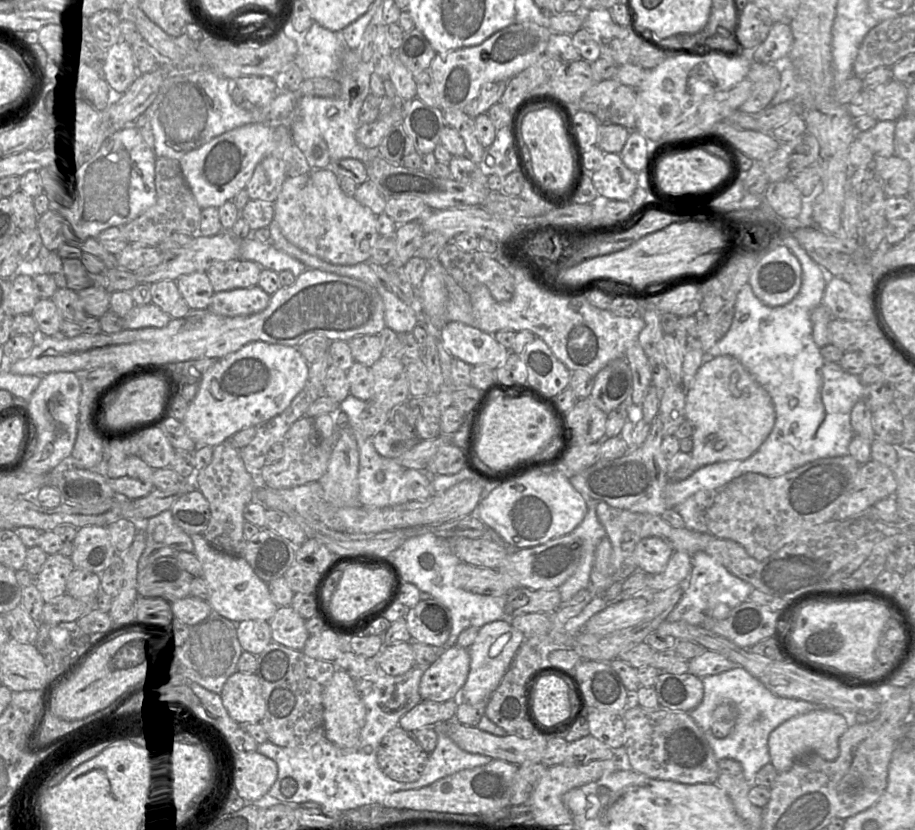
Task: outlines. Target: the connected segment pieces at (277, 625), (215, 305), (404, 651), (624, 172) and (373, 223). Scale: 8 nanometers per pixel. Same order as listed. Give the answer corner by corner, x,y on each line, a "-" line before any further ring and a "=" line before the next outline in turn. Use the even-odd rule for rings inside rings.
278,607
269,624
274,642
294,650
303,650
310,634
305,619
292,607
=
258,285
228,288
215,291
210,308
227,315
249,315
265,309
270,296
=
397,643
384,646
376,657
381,671
387,675
402,675
415,666
414,652
411,643
=
617,153
604,154
591,181
598,195
610,200
629,200
639,186
638,174
624,165
=
311,169
289,176
273,202
274,221
290,242
327,262
339,265
368,262
381,236
377,215
353,196
345,194
338,179
330,169

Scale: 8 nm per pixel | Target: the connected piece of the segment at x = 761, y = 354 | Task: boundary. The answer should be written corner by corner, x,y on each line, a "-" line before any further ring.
786,237
778,246
786,246
799,260
802,269
802,285
797,296
788,304
770,307
761,302
753,293
749,284
744,285
736,300
733,322
725,334
709,351
709,357
732,356
769,393
776,412
774,427
760,448
745,460
733,460
710,464
694,471
687,479
669,480
664,498
667,509
676,510
684,520
684,527
696,532
708,532
704,522
703,505
693,510
687,500
699,491
715,491
725,488
733,480
749,474
761,474
767,477
779,477
810,462
848,455
848,448
855,432
851,426
851,411
861,401
864,384
858,376
845,372
838,363
827,361
812,336
811,312
823,303
828,282
834,278
830,272
821,268
805,251
795,237

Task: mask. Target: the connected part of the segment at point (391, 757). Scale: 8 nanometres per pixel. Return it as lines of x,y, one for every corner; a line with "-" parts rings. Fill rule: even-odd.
397,726
381,741
377,761
381,770
391,779
411,783
424,772
429,758
413,732

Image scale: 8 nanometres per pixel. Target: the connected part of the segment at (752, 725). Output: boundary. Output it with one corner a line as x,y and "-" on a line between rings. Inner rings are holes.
741,666
702,678
704,695
698,707
689,712
697,725
705,732
706,737
715,749
719,759
728,758
738,761
743,770
743,776
752,782
755,774
766,764
770,763
768,738
770,733
779,725
799,715
803,715
821,706
804,700
780,697
768,690
756,677
-
723,702
733,703
738,711
735,727
724,738
716,738
710,733
712,713
715,707

